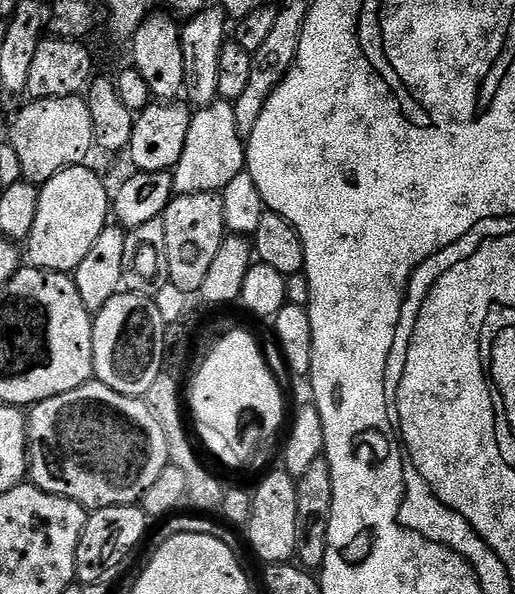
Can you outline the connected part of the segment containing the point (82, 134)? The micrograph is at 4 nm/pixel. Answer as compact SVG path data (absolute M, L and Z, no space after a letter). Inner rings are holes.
M80 94L32 100L13 118L6 140L18 156L23 179L29 184L43 186L62 169L83 165L87 161L84 159L94 152L88 101Z

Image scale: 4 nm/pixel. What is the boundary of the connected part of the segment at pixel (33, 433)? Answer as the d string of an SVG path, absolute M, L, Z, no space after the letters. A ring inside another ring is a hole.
M99 382L83 384L31 405L26 419L27 479L44 492L65 496L89 510L109 508L111 504L136 504L170 462L166 434L162 434L162 426L158 426L158 418L154 418L147 403L139 396L118 394Z

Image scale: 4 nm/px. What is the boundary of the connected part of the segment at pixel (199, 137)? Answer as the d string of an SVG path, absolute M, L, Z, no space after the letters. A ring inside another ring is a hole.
M217 98L205 108L196 108L186 134L186 146L182 146L182 158L171 169L173 193L220 192L245 168L246 140L238 134L238 122L234 122L232 104Z

